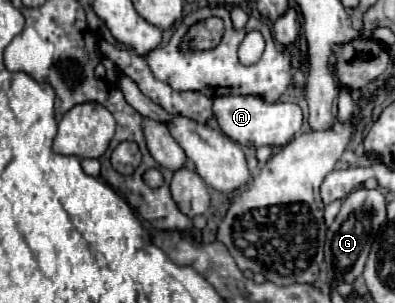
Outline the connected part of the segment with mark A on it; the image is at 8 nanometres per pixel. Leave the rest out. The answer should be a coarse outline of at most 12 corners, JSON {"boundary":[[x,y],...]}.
{"boundary":[[219,96],[213,112],[241,146],[281,148],[301,130],[293,102]]}

